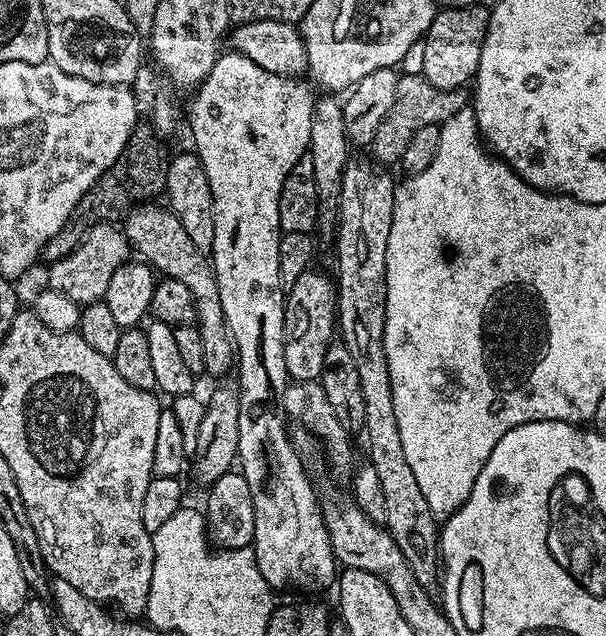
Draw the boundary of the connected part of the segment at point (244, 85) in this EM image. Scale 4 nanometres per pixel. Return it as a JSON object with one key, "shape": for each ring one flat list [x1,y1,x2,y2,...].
{"shape":[[221,52,210,75,191,94,188,121,192,124,192,141,196,144,194,152,206,171,206,179,210,179,210,195,214,199,214,243,210,264,220,288,228,331,236,347,238,373,240,369,238,469,246,483,250,483,250,499,254,499,254,539,250,547,256,552,262,579,266,579,273,590,305,589,308,593,316,593,337,584,338,562,324,522,321,498,316,498,316,489,304,470,304,461,288,438,289,422,281,405,290,378,284,358,286,293,279,279,278,195,282,195,282,183,286,183,290,167,308,152,310,123,317,98,312,97,311,87,303,85,303,80,255,67,244,70,244,67,246,60,242,54]]}

